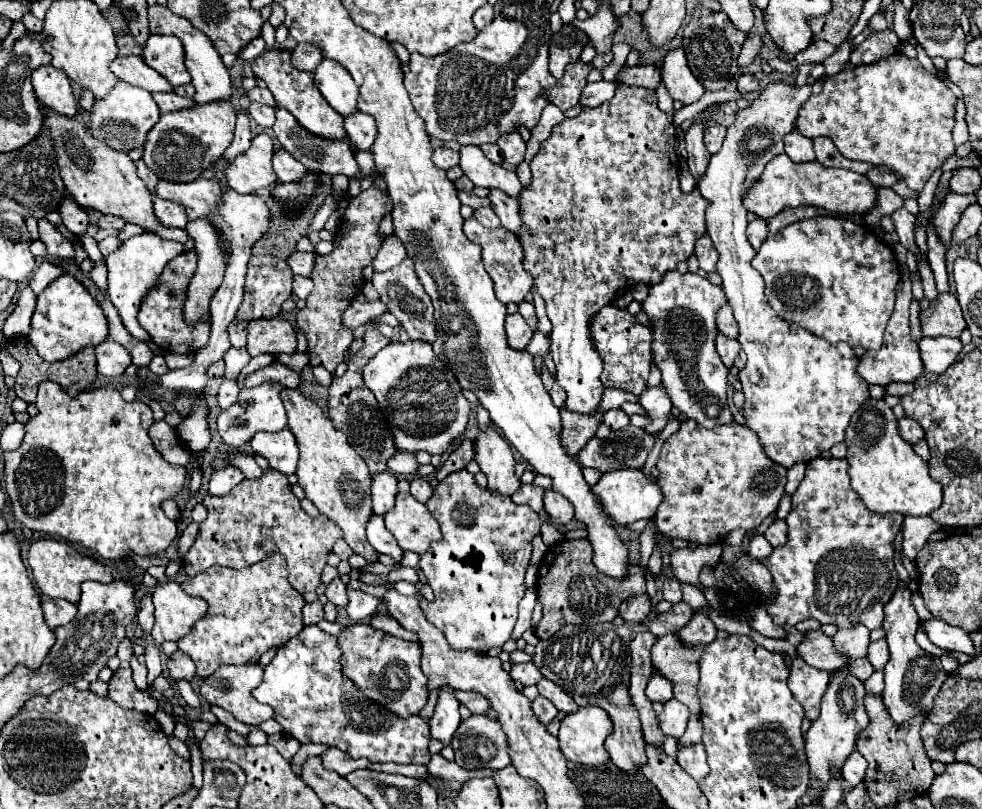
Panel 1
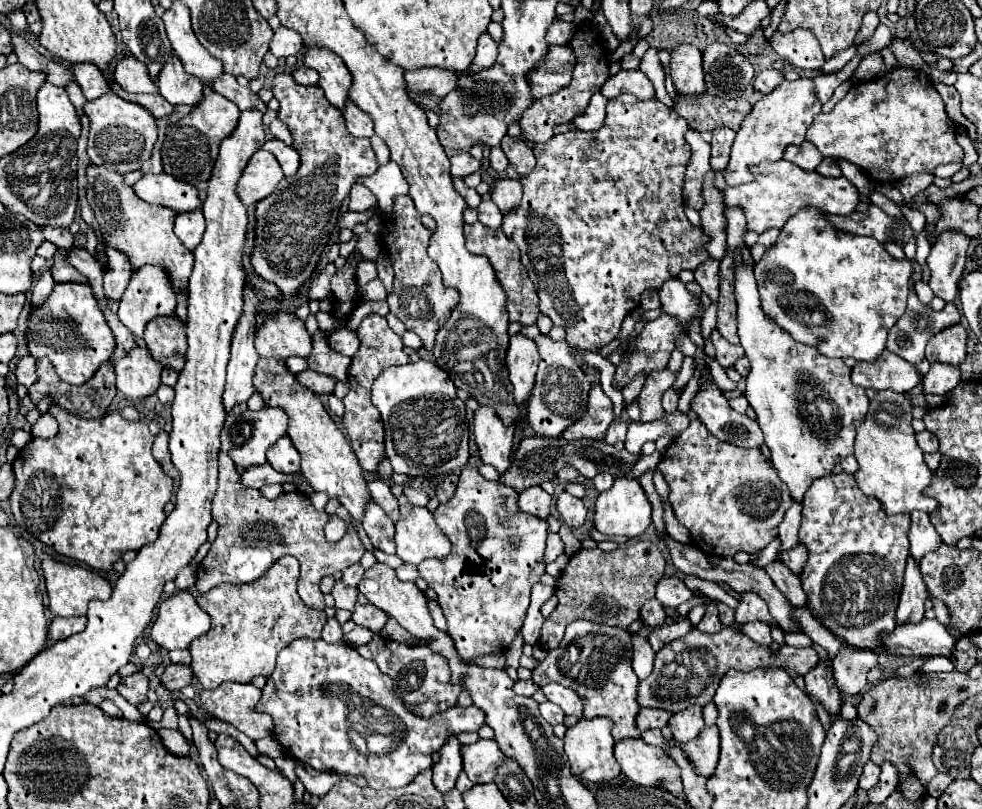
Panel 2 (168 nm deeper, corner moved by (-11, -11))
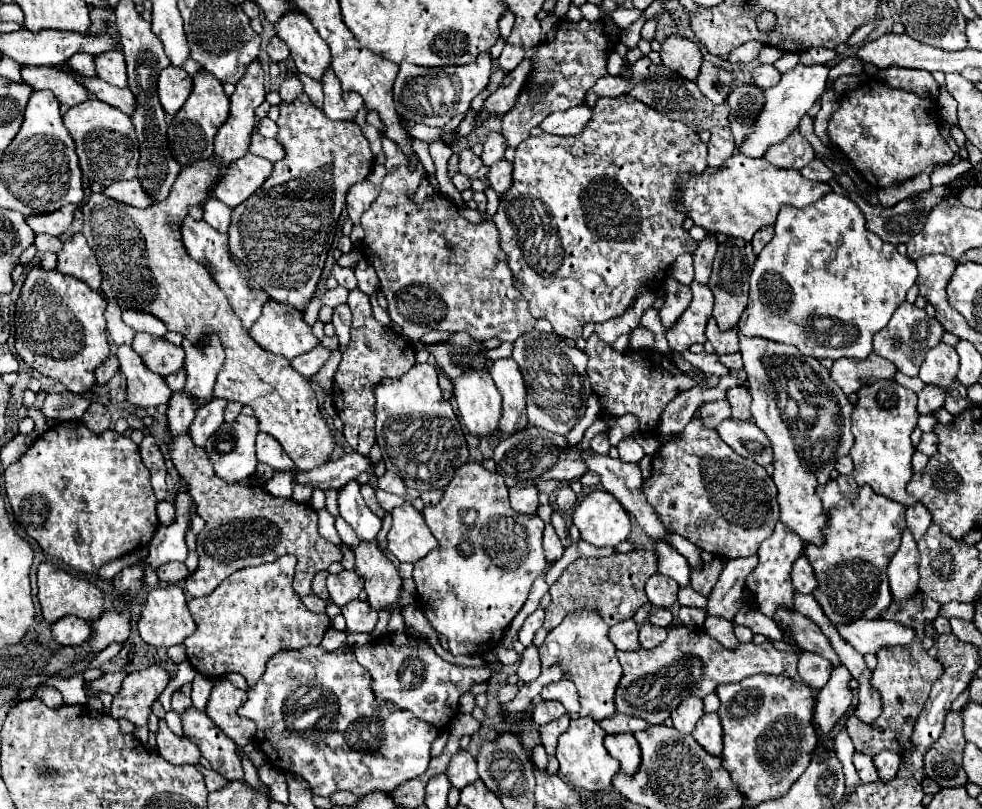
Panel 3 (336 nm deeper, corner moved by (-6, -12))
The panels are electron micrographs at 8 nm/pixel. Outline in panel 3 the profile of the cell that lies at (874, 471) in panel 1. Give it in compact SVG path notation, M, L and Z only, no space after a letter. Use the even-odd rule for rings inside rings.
M894 379L876 381L872 385L862 385L858 389L858 401L852 413L852 435L854 447L850 457L854 461L854 479L858 485L870 485L874 493L884 495L892 501L898 501L906 507L914 505L916 499L906 493L906 485L912 479L912 455L914 447L910 435L916 429L918 411L916 411L916 393L902 387Z

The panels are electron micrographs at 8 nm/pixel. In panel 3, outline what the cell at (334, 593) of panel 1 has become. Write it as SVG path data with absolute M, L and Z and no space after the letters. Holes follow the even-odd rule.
M342 571L338 575L328 575L326 585L328 585L332 603L336 603L338 607L344 607L346 603L358 597L358 593L364 587L364 581L356 571Z

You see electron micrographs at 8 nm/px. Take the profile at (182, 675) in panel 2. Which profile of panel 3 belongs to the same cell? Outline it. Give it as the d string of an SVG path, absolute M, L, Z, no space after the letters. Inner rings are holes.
M150 665L142 671L130 673L122 681L122 689L112 701L112 717L128 719L134 723L134 735L140 737L142 743L148 741L148 717L150 707L158 699L158 695L168 685L170 675L166 669L158 665Z

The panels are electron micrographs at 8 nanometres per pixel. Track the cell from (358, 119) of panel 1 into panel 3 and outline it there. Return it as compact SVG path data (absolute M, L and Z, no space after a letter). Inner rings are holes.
M326 69L322 75L322 91L324 91L324 113L334 121L354 121L358 109L364 105L358 93L346 93L338 85L338 77L332 69Z

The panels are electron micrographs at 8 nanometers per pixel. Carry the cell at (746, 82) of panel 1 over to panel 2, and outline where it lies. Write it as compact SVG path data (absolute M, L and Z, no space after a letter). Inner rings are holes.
M769 68L769 70L763 70L763 72L759 72L759 74L755 76L755 80L753 80L753 90L759 92L761 96L765 96L767 92L775 90L781 82L783 82L783 74L777 72L777 70L773 70L773 68Z

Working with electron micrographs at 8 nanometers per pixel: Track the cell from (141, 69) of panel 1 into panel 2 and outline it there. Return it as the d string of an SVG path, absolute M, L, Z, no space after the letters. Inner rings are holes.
M123 58L115 66L115 82L131 94L157 94L157 82L151 82L147 66L135 58Z

